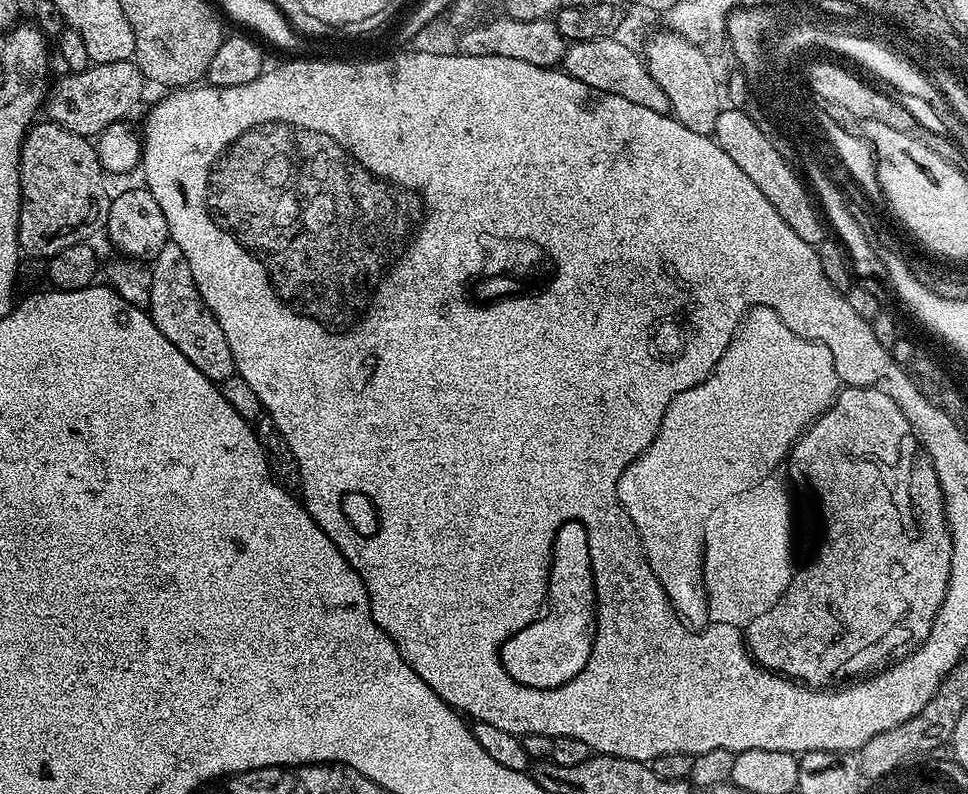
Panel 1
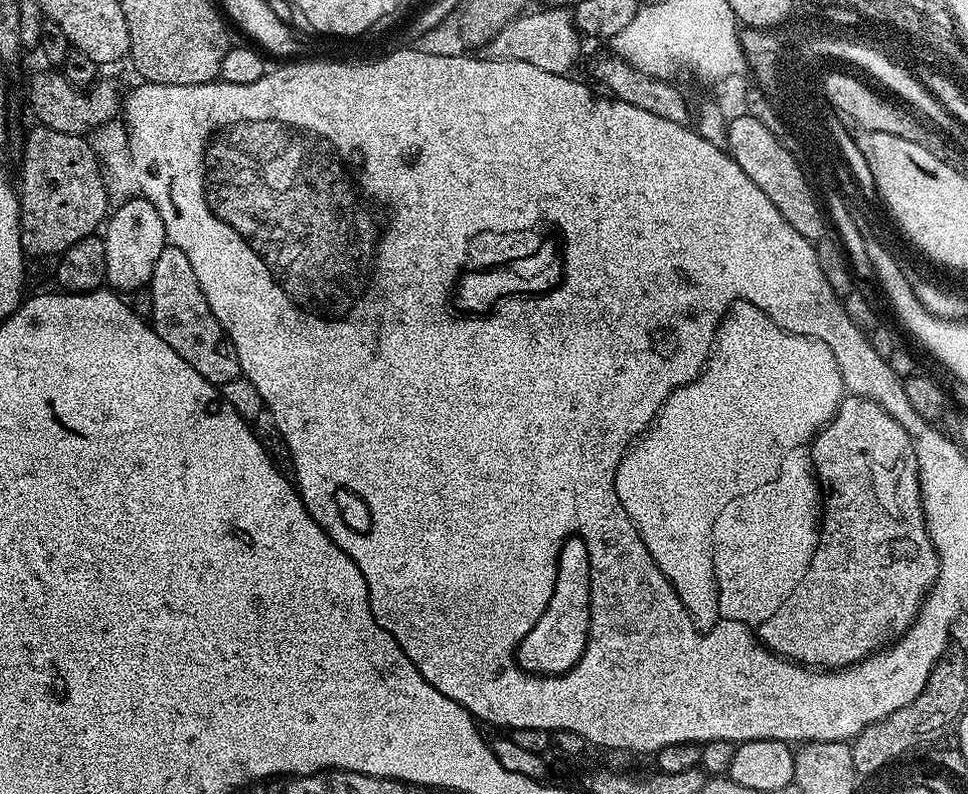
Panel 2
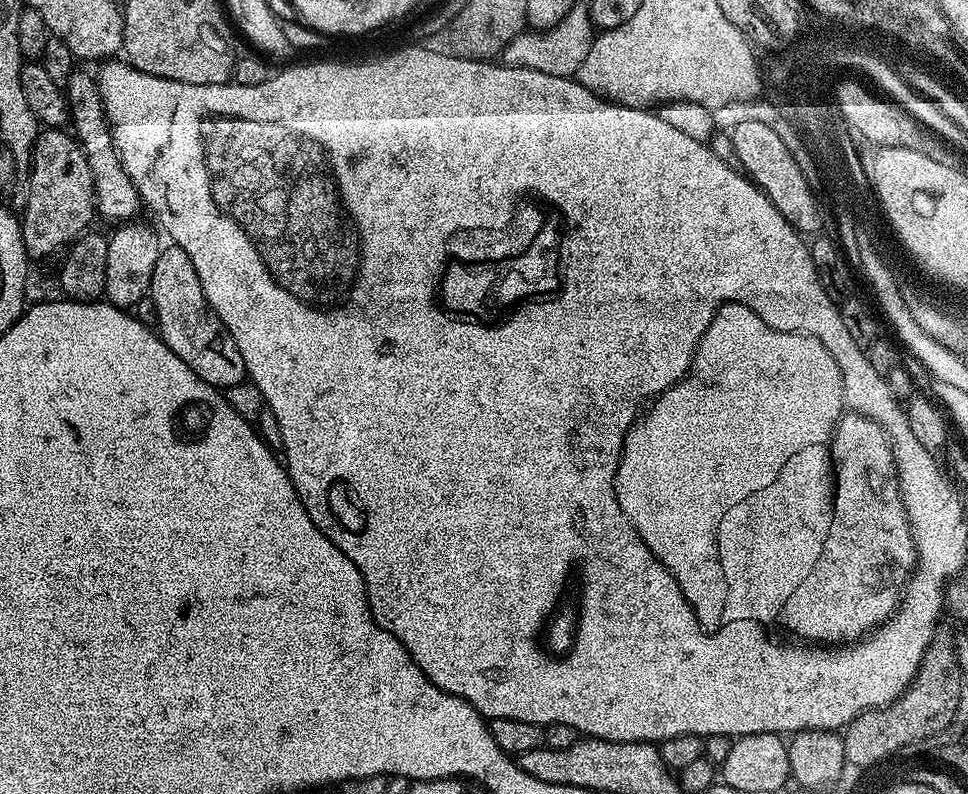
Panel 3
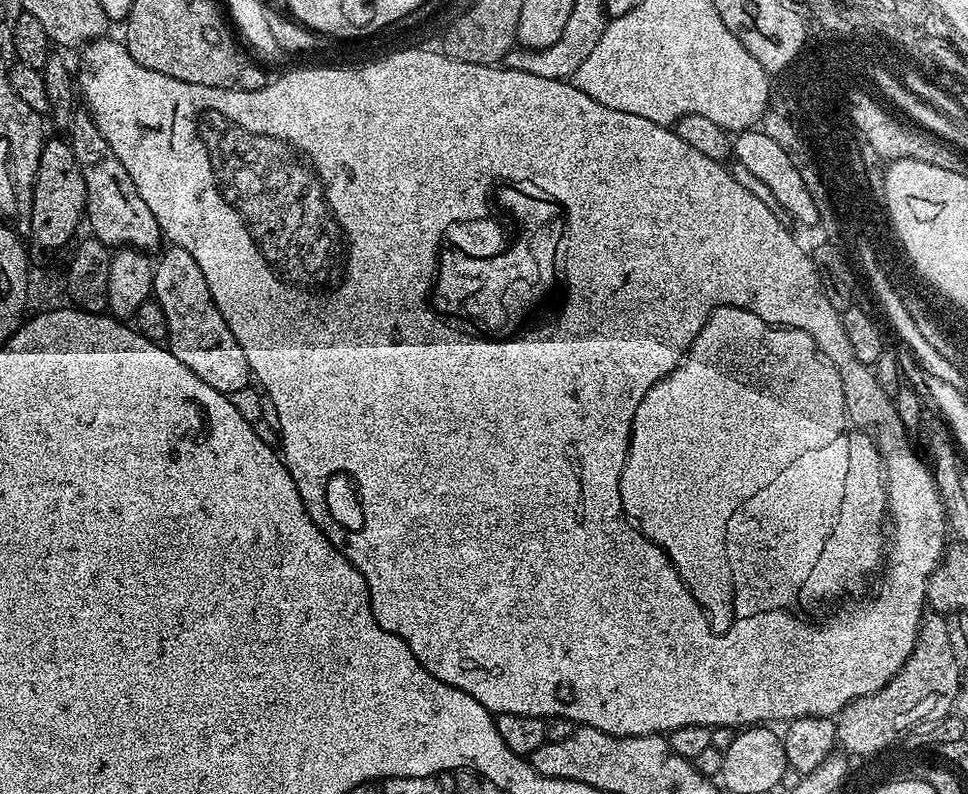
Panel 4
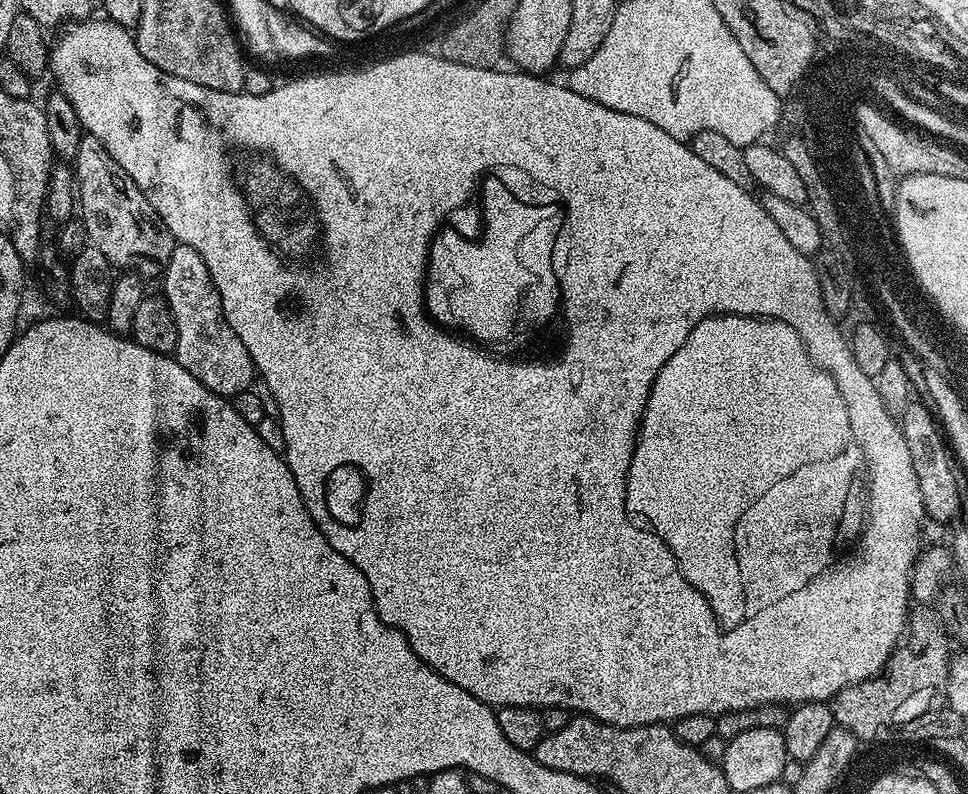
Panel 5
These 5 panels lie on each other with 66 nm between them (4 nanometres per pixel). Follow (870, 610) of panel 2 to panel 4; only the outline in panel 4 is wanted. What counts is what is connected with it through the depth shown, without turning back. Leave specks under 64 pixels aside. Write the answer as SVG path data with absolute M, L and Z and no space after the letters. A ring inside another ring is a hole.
M863 430L853 433L848 436L850 460L846 465L846 486L842 510L838 510L838 522L834 522L830 538L826 538L822 558L818 558L814 570L810 570L810 578L806 578L800 591L799 597L808 602L822 602L832 596L858 591L864 580L881 571L886 560L884 524L886 528L888 493L884 461L869 433Z

